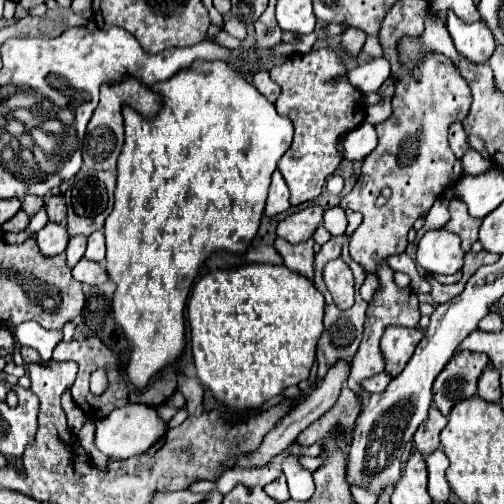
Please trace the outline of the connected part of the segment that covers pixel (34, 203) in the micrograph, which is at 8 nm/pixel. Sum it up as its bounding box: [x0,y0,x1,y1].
[23,196,43,216]

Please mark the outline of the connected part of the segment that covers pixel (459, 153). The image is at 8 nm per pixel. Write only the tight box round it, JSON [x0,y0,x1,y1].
[449,124,469,158]

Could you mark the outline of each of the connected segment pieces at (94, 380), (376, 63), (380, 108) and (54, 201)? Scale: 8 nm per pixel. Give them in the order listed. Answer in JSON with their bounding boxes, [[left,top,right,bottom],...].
[[90,369,107,395],[347,58,389,94],[365,102,391,124],[45,194,67,222]]

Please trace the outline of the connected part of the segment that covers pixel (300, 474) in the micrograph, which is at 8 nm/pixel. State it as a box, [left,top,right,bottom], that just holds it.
[283,456,315,500]

